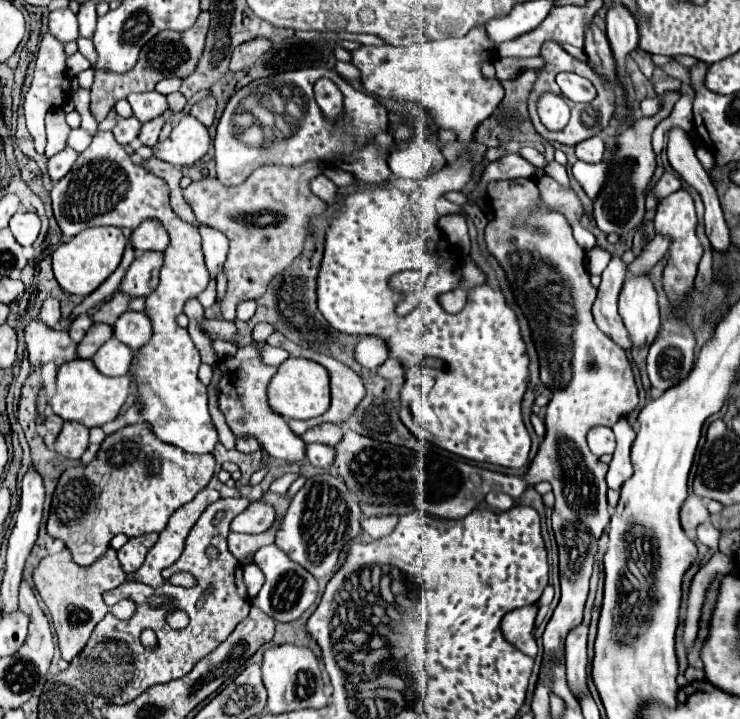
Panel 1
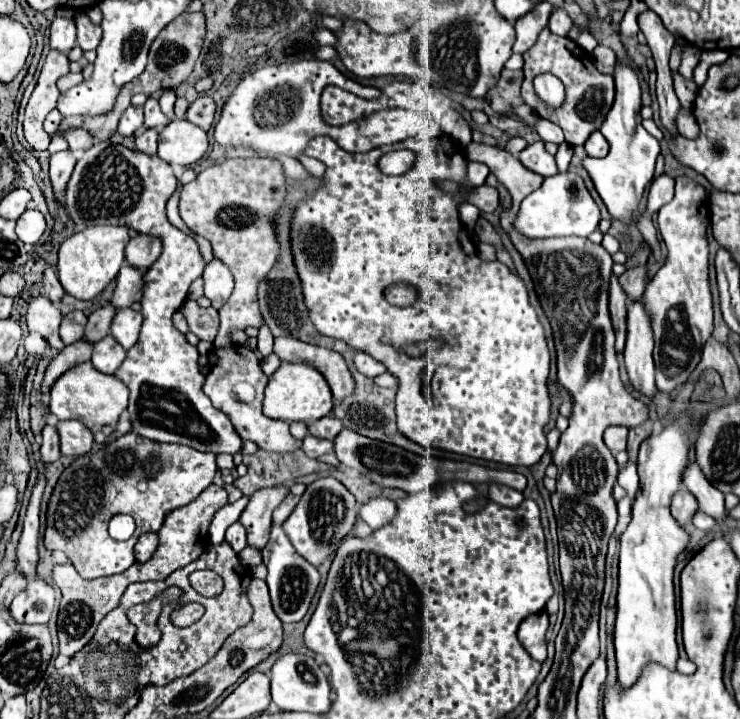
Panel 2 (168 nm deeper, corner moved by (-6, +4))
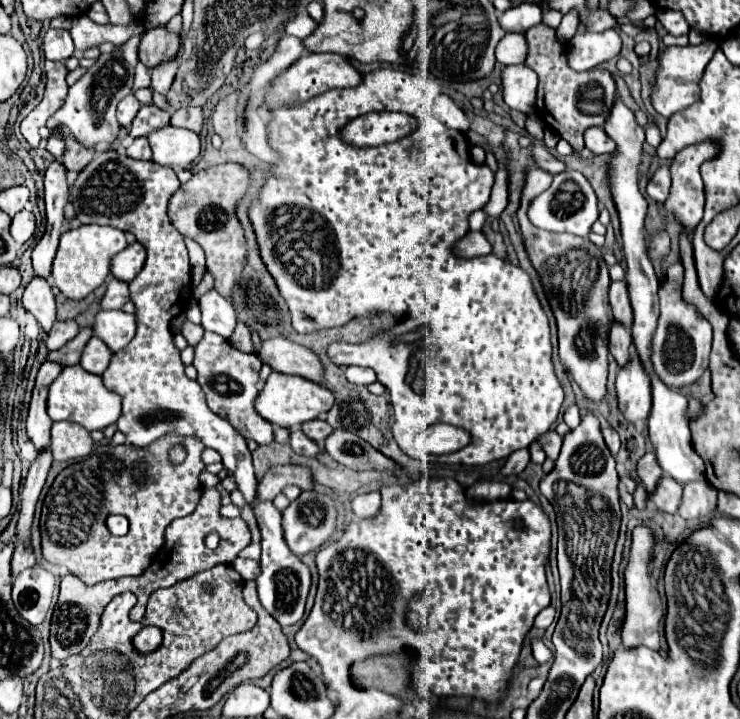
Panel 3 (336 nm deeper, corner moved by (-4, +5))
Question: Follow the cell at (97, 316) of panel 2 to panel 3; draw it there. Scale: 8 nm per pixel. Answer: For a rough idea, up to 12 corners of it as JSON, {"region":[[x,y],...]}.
{"region":[[82,327],[62,349],[50,351],[48,359],[76,365],[86,347],[92,327]]}

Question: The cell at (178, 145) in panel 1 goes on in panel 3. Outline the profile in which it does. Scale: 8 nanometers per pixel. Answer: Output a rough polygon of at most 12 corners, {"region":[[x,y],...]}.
{"region":[[166,125],[148,135],[154,161],[190,167],[200,135]]}

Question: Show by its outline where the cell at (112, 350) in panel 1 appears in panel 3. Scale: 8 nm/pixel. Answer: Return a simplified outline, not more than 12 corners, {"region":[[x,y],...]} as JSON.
{"region":[[92,337],[80,361],[86,371],[102,375],[112,351]]}

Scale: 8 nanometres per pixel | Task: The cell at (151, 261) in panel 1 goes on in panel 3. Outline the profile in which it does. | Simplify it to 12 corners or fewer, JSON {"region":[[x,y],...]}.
{"region":[[110,277],[102,309],[122,309],[130,301],[126,281]]}

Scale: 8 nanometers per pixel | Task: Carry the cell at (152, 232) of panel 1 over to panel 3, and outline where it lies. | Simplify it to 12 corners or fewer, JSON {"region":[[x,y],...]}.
{"region":[[140,243],[114,255],[110,273],[130,283],[146,263]]}

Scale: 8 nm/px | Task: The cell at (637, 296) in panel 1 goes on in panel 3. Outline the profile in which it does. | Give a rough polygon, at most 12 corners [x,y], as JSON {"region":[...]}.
{"region":[[636,347],[616,379],[618,407],[644,423],[652,407],[648,369]]}

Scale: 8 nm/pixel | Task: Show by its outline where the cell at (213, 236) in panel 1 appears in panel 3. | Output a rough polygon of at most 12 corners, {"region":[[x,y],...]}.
{"region":[[216,289],[198,305],[202,327],[228,339],[238,323],[236,311]]}

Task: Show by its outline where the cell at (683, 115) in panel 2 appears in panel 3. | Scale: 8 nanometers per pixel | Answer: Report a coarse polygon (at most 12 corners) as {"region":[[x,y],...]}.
{"region":[[718,45],[668,47],[652,89],[670,119],[698,99],[698,79]]}

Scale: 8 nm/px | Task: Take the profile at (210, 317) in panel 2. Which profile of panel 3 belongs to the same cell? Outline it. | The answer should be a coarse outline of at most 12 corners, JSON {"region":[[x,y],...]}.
{"region":[[186,321],[182,335],[190,345],[204,337],[202,325]]}

